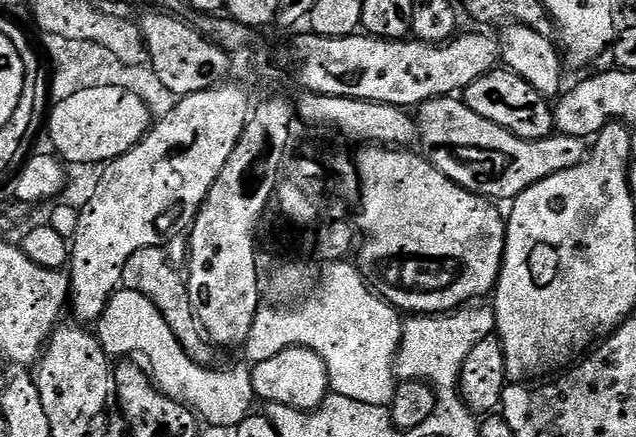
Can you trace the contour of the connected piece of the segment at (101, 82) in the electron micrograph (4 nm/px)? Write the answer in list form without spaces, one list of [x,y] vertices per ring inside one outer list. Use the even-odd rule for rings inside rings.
[[[61,35],[42,36],[43,45],[49,51],[53,61],[55,77],[50,84],[50,96],[54,102],[64,97],[70,97],[75,91],[83,91],[90,87],[122,86],[131,93],[137,94],[149,107],[149,112],[156,118],[166,117],[174,109],[177,98],[164,86],[155,75],[153,69],[147,65],[128,66],[119,59],[113,51],[102,44],[90,43],[87,40],[66,39]]]

